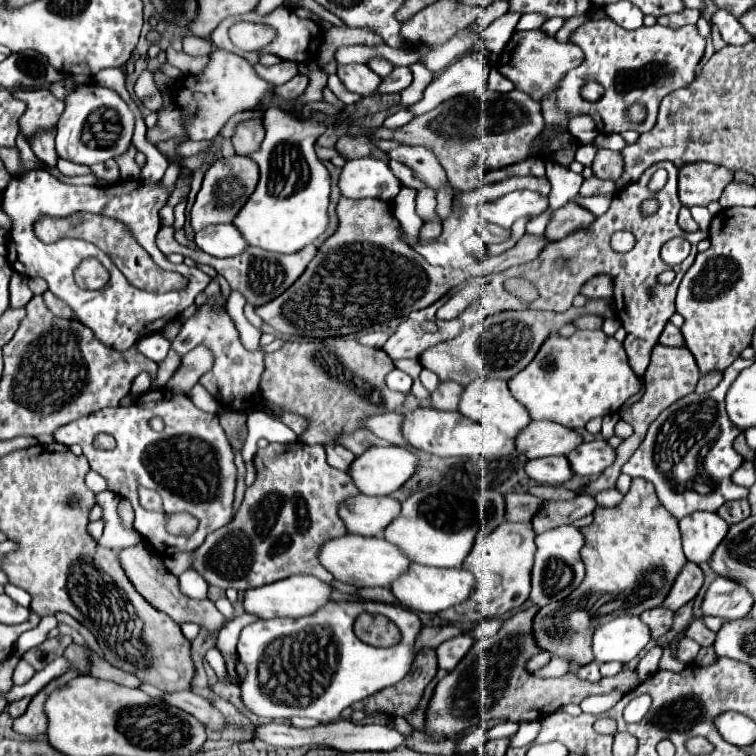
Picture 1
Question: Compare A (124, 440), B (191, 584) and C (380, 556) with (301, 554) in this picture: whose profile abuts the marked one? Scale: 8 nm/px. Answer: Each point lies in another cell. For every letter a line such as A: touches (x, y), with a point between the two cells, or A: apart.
A: touches (216, 530)
B: touches (199, 574)
C: touches (319, 551)

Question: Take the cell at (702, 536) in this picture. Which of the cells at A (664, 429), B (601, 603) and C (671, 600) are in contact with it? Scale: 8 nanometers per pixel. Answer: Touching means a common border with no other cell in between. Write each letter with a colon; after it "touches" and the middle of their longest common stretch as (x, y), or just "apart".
A: touches (698, 510)
B: touches (680, 541)
C: touches (693, 562)

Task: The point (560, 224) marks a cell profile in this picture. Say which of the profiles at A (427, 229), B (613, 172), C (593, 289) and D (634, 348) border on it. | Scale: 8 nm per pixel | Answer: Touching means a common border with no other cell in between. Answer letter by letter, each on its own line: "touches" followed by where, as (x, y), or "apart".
A: apart
B: apart
C: apart
D: touches (574, 232)

